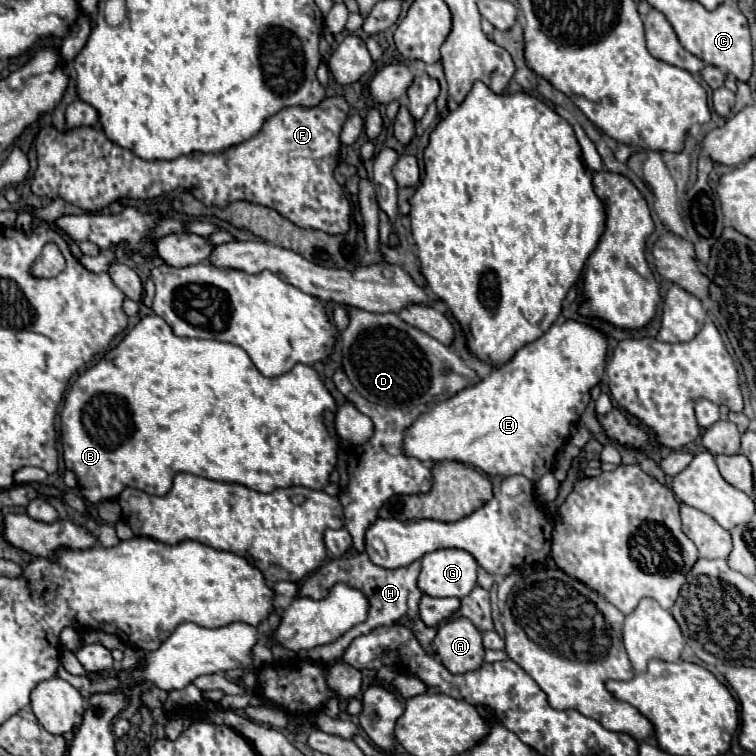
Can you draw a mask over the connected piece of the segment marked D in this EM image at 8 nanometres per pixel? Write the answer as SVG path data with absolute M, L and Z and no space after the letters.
M353 307L349 317L349 327L341 333L343 371L359 395L371 403L383 407L429 405L481 381L457 353L451 353L443 343L405 323L395 313L369 313Z

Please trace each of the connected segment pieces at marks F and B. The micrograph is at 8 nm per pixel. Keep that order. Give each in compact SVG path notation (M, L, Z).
M341 95L327 97L315 107L287 107L269 117L255 137L231 147L223 155L191 153L173 161L143 161L131 151L111 143L105 133L95 127L79 127L63 133L53 127L45 127L37 137L39 167L35 171L31 191L39 197L63 197L85 211L99 211L119 199L155 199L163 193L183 187L207 207L223 209L233 201L249 201L277 211L299 227L317 229L329 235L345 235L349 229L349 201L345 201L345 193L335 181L333 169L339 163L339 133L347 117L349 103Z
M147 315L123 337L123 341L115 349L111 349L97 365L83 371L77 377L77 381L71 385L71 389L65 397L63 411L61 411L63 461L65 461L65 467L75 473L79 491L85 497L85 501L89 501L93 505L115 499L125 487L135 487L135 489L145 491L149 495L165 495L173 485L173 477L183 471L205 477L205 479L213 479L213 481L239 483L239 485L245 485L245 487L259 491L259 493L271 493L277 487L295 487L295 485L301 485L307 489L323 489L327 485L329 473L333 471L335 461L337 461L337 443L323 423L323 411L327 411L327 409L335 411L335 401L333 401L331 393L325 389L325 385L321 383L321 379L313 367L297 363L291 371L287 371L279 377L265 377L257 371L257 367L253 365L253 361L249 359L249 355L241 347L237 347L233 343L221 343L221 341L175 337L173 331L169 329L169 325L161 317Z

